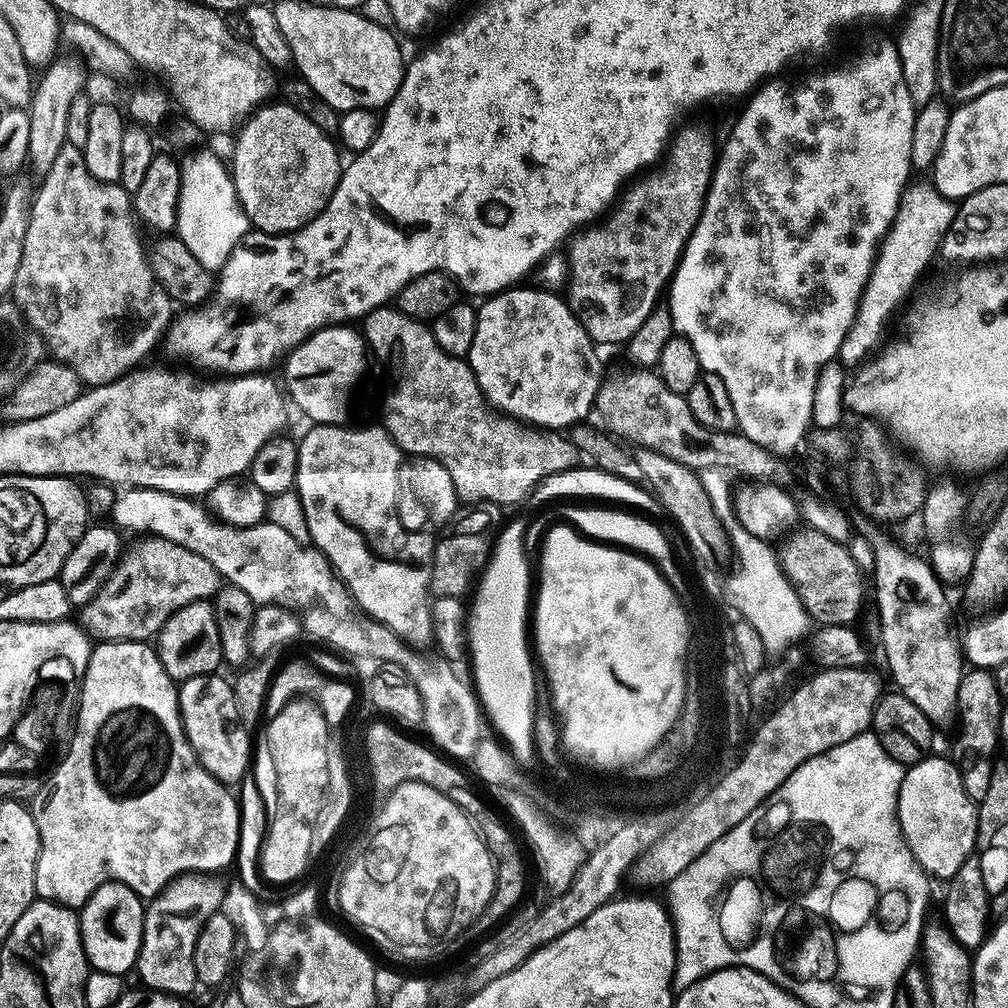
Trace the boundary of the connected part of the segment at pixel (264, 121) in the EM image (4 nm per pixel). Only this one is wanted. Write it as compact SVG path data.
M268 102L263 106L257 107L256 111L239 125L238 131L235 133L235 136L237 135L236 145L232 148L232 168L230 167L230 175L236 187L236 197L240 199L240 205L244 208L248 223L255 231L271 232L273 234L291 234L297 232L299 228L303 228L304 225L309 224L326 207L328 199L334 194L336 184L340 180L342 160L340 164L340 156L336 153L336 148L338 149L337 141L329 133L323 132L318 126L314 126L314 122L310 122L310 118L306 118L306 114L297 105L295 108L292 104L276 103Z

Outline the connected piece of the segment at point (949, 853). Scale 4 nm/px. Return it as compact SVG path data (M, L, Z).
M936 755L925 756L905 771L900 793L896 795L896 817L909 848L914 850L915 863L948 882L977 851L977 801L966 794L961 769Z

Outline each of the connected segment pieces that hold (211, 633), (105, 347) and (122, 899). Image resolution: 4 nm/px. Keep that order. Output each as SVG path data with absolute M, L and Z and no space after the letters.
M206 600L190 602L190 606L182 606L162 626L162 630L154 637L156 657L162 662L166 674L173 682L183 682L195 676L211 676L222 668L224 651L218 634L218 622L211 603Z
M65 142L62 146L62 150L58 150L58 155L54 157L54 166L50 166L50 170L44 177L39 181L40 183L40 193L33 195L30 200L30 211L28 213L28 229L25 234L25 242L22 246L22 254L21 261L18 263L17 276L14 278L13 286L10 291L11 299L14 301L17 308L20 309L20 315L22 317L23 323L27 325L32 332L36 333L40 336L43 347L55 353L59 353L59 356L64 358L64 361L71 366L71 368L79 374L81 381L85 385L95 386L97 384L109 384L110 382L114 382L119 376L125 376L127 372L133 371L140 363L143 363L144 355L147 354L148 351L151 350L152 347L157 347L157 344L161 341L162 333L164 331L164 327L162 326L162 320L168 320L168 305L173 301L172 297L168 295L168 289L162 287L160 283L156 280L156 275L152 273L152 265L148 263L146 257L146 250L140 246L139 240L136 238L135 234L132 232L128 232L128 228L124 225L124 219L127 218L128 212L130 216L130 211L132 208L132 204L130 201L130 194L124 188L120 187L119 183L114 184L103 184L102 182L98 182L93 178L90 174L90 170L86 170L86 162L84 161L84 154L81 149L75 148L70 143Z
M116 880L98 886L98 890L90 894L84 907L79 909L78 915L84 953L95 971L109 972L122 977L124 972L136 967L144 933L145 907L145 901L137 892Z

